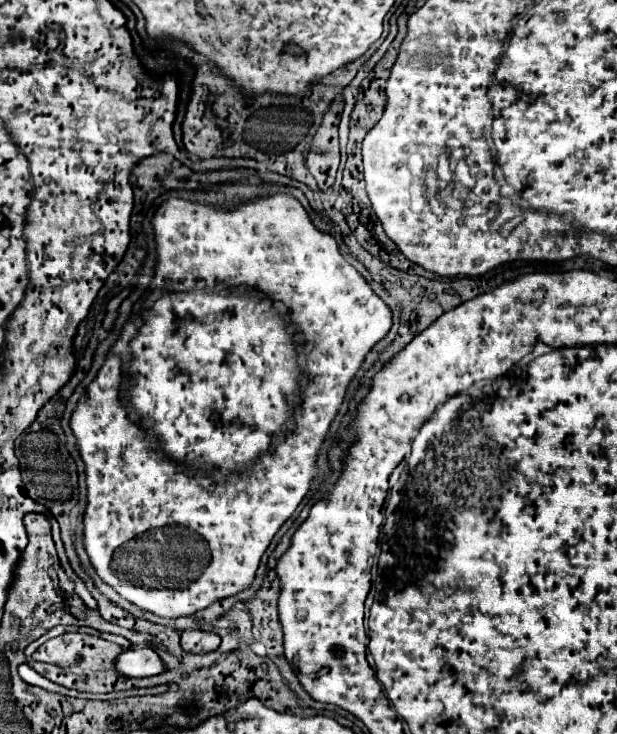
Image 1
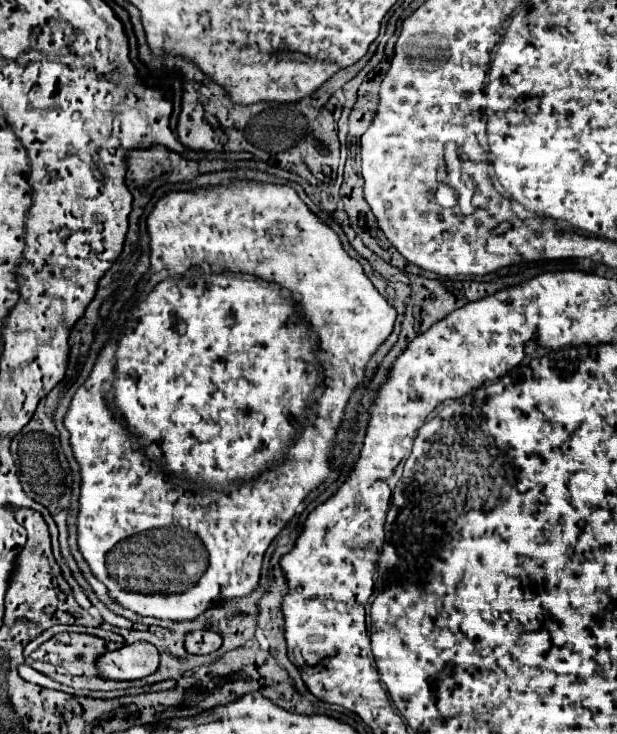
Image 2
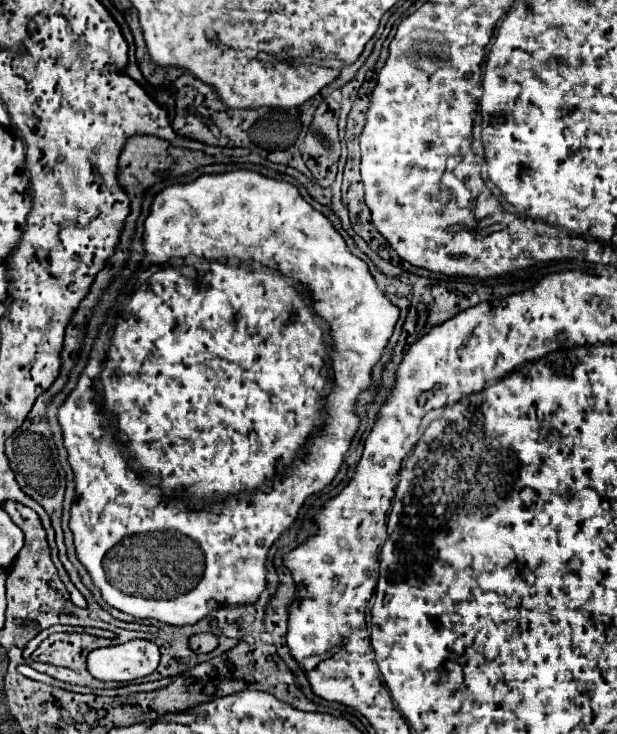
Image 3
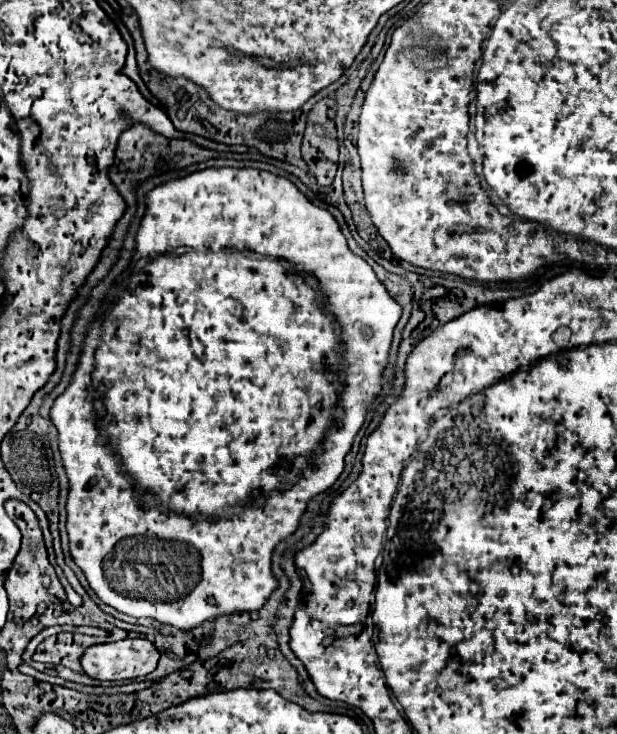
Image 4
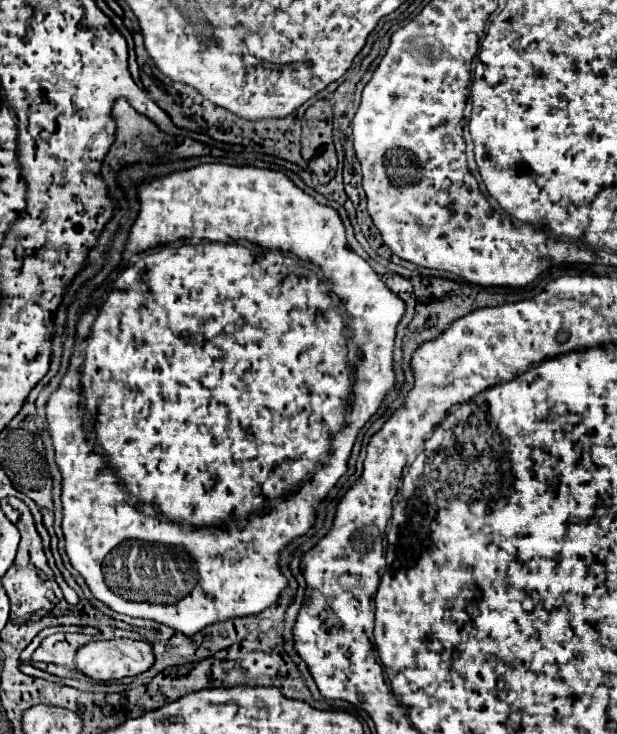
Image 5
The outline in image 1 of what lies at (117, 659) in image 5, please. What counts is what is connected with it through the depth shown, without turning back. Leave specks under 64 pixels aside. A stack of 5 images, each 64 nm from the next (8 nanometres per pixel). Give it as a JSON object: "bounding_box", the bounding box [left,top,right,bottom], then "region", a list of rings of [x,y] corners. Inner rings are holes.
{"bounding_box":[116,646,166,676],"region":[[[130,646],[116,660],[116,670],[124,676],[158,676],[166,668],[160,656],[148,646]]]}

